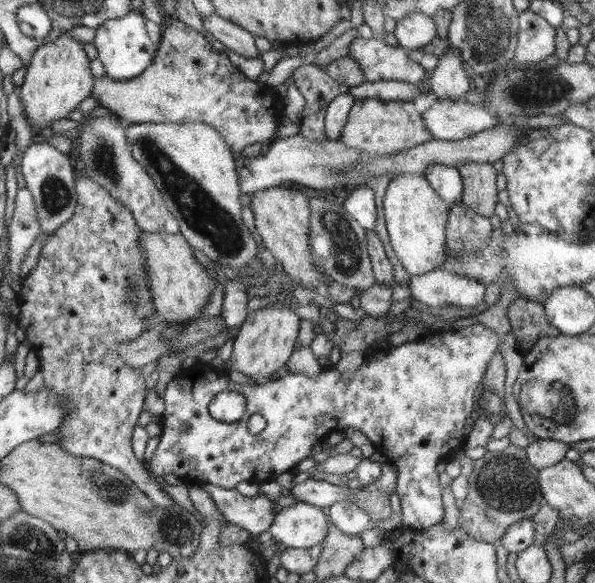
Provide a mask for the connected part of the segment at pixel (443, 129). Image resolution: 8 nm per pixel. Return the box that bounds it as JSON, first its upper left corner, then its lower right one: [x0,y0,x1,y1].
[423,97,510,140]

